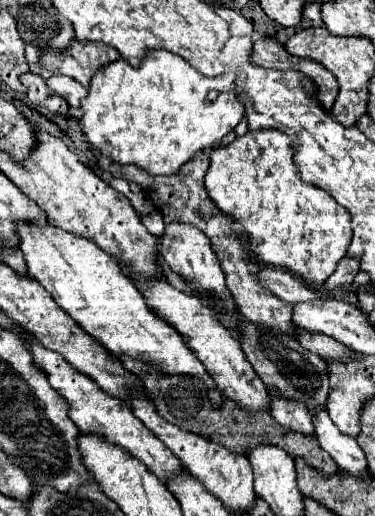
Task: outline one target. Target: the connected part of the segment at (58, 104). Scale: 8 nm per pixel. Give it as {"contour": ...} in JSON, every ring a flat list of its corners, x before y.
{"contour":[[27,72,21,76,21,82,27,88,27,98,31,104,49,108,51,112,67,114,67,108,69,108,67,102,61,96,57,96,53,90,49,90,49,86,45,84,45,80,41,76]]}

